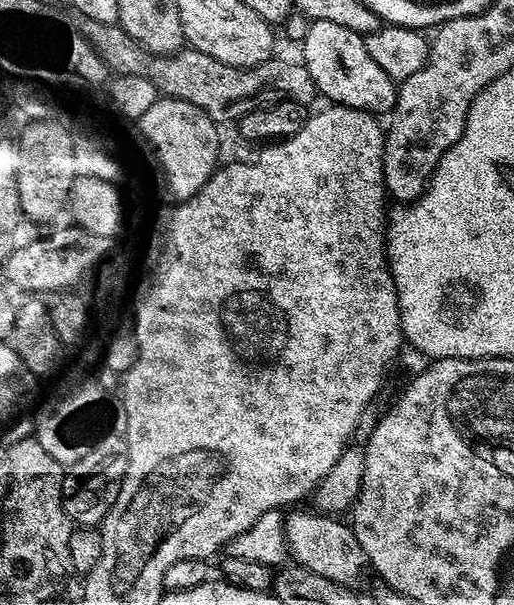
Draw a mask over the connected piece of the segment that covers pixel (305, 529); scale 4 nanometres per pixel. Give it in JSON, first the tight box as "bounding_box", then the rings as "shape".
{"bounding_box":[285,509,367,586],"shape":[[[301,509],[291,510],[285,518],[286,543],[289,556],[299,565],[322,578],[332,579],[341,585],[355,586],[363,569],[365,571],[367,559],[363,555],[363,548],[356,539],[353,528],[339,518],[323,514],[308,513]]]}

